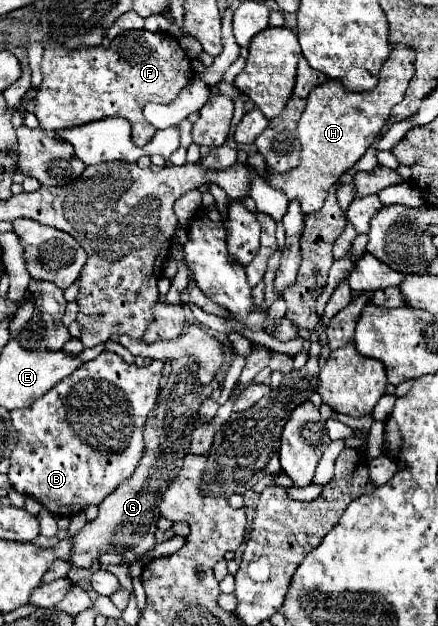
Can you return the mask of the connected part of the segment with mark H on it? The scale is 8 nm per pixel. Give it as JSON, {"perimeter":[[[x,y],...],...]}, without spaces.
{"perimeter":[[[396,45],[388,63],[382,67],[380,83],[372,91],[350,91],[338,79],[328,79],[324,85],[316,87],[308,95],[308,105],[298,121],[298,135],[302,143],[300,165],[288,173],[266,171],[264,179],[268,185],[286,193],[290,201],[300,199],[304,213],[318,211],[338,177],[354,167],[356,161],[374,143],[374,139],[382,133],[386,121],[390,119],[392,107],[404,99],[404,91],[414,77],[414,63],[414,49]]]}

